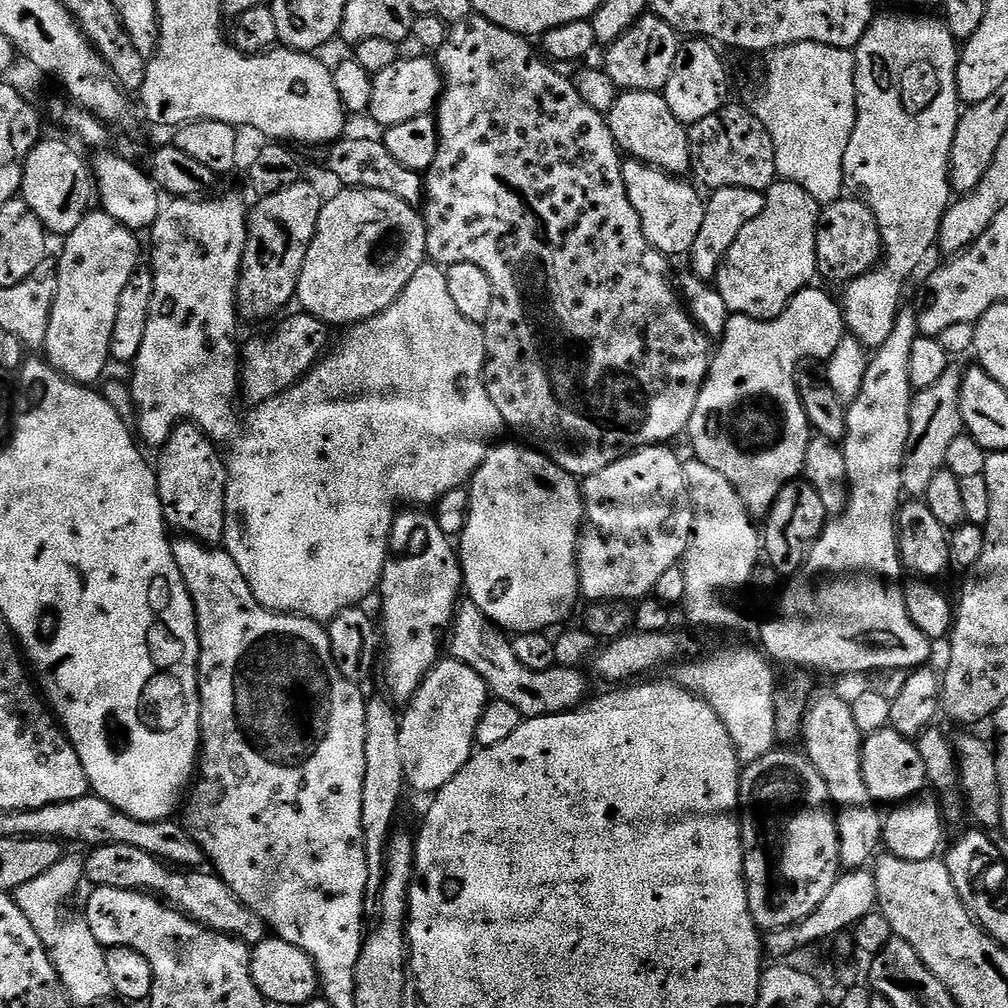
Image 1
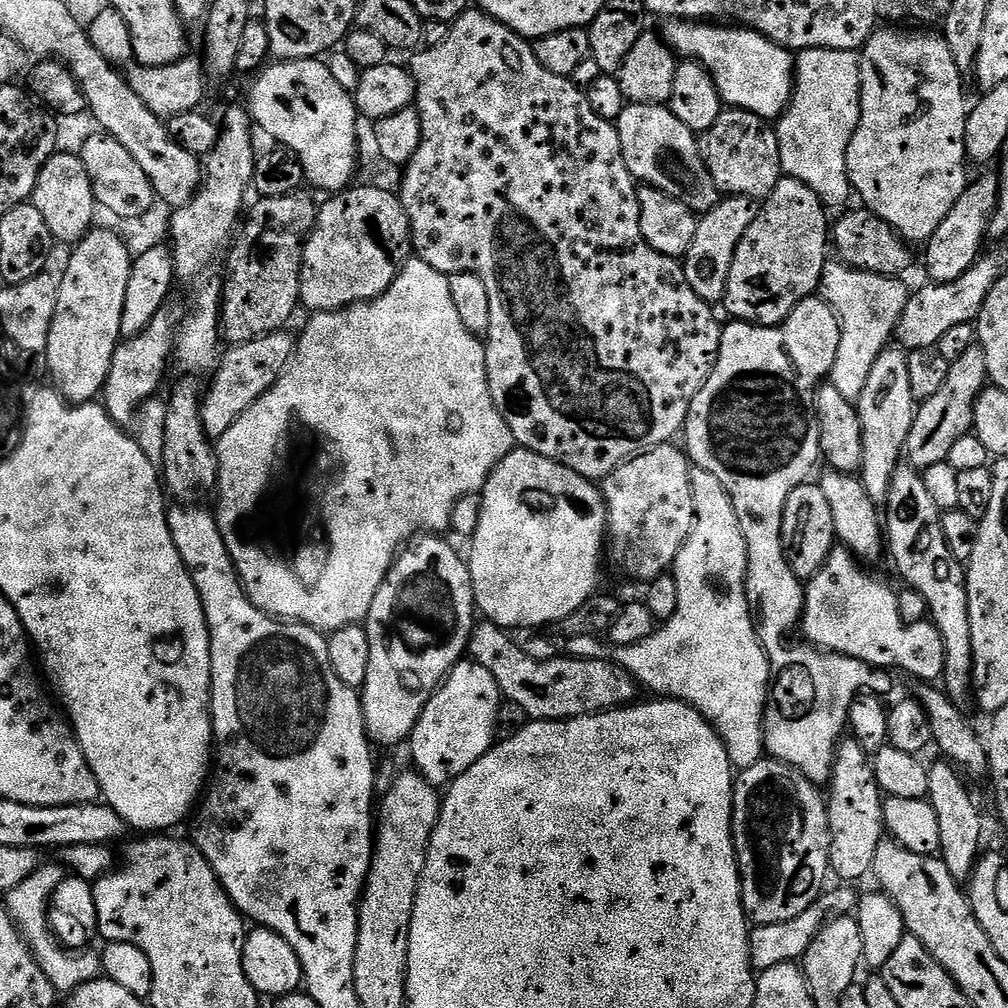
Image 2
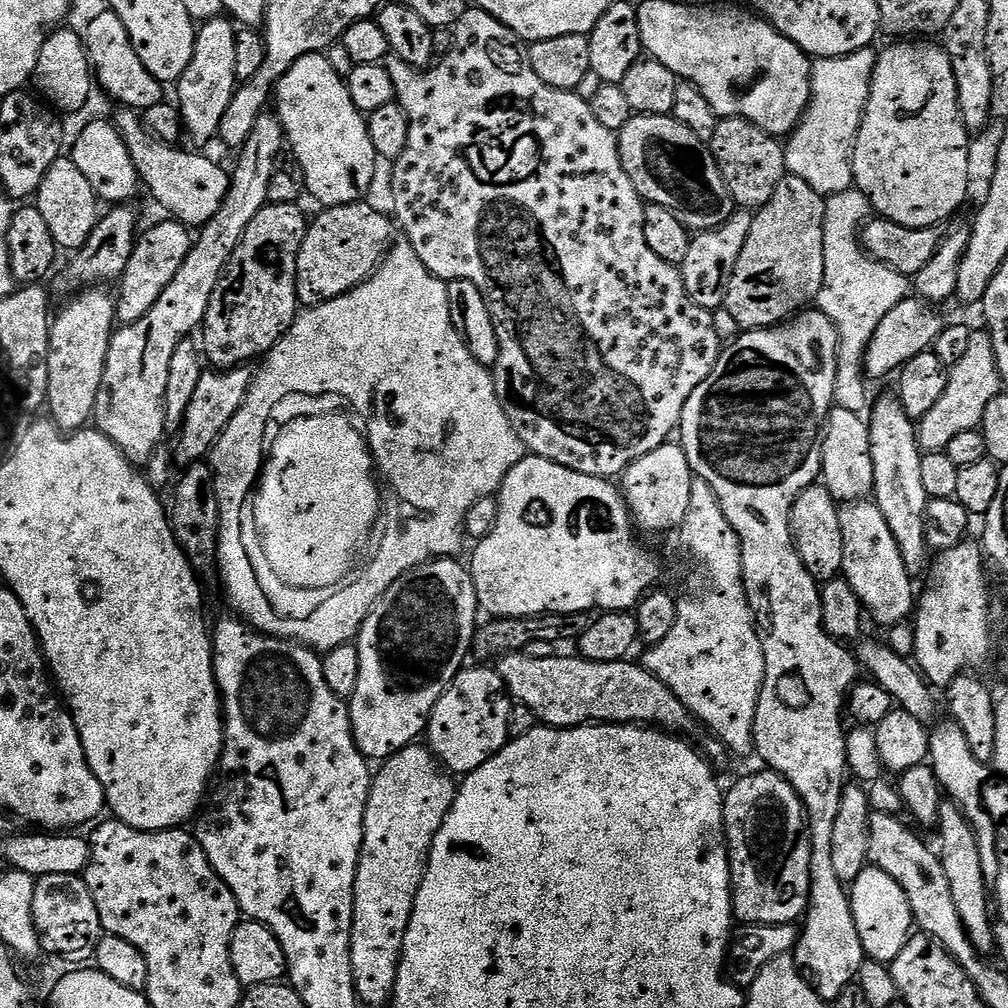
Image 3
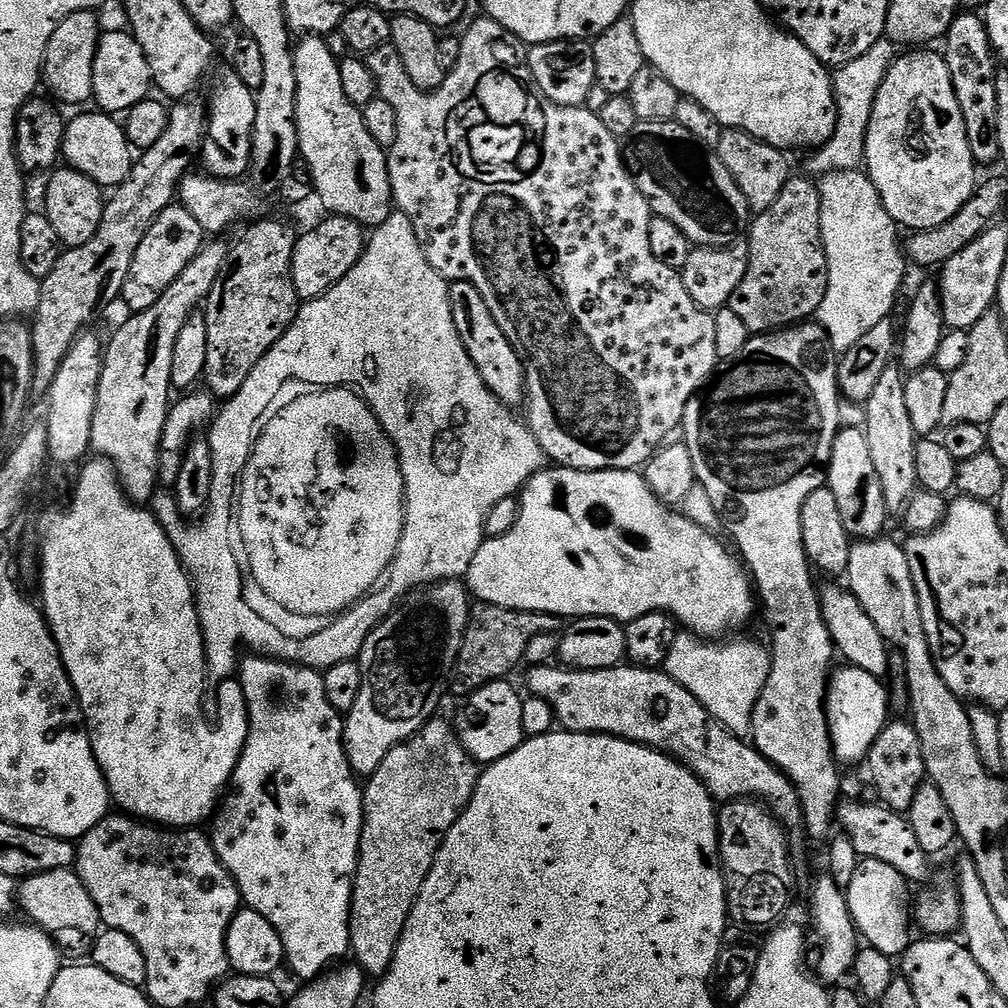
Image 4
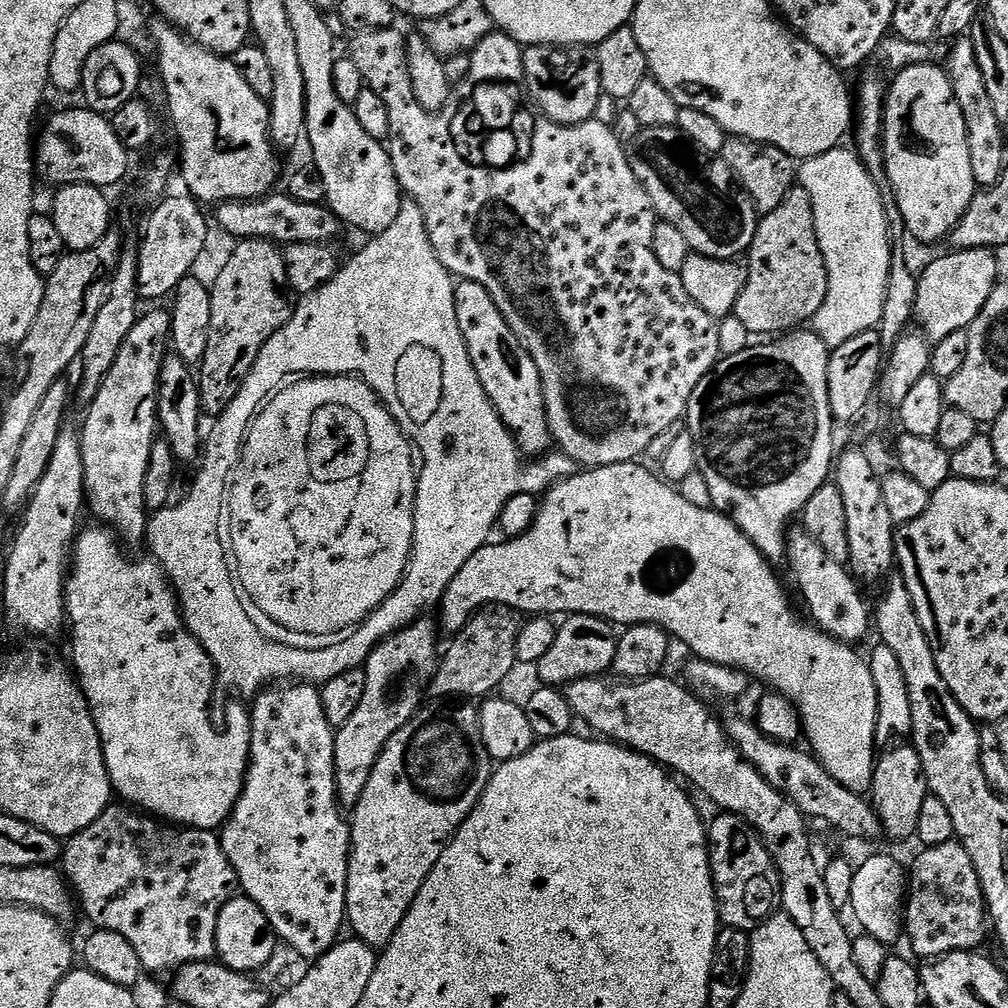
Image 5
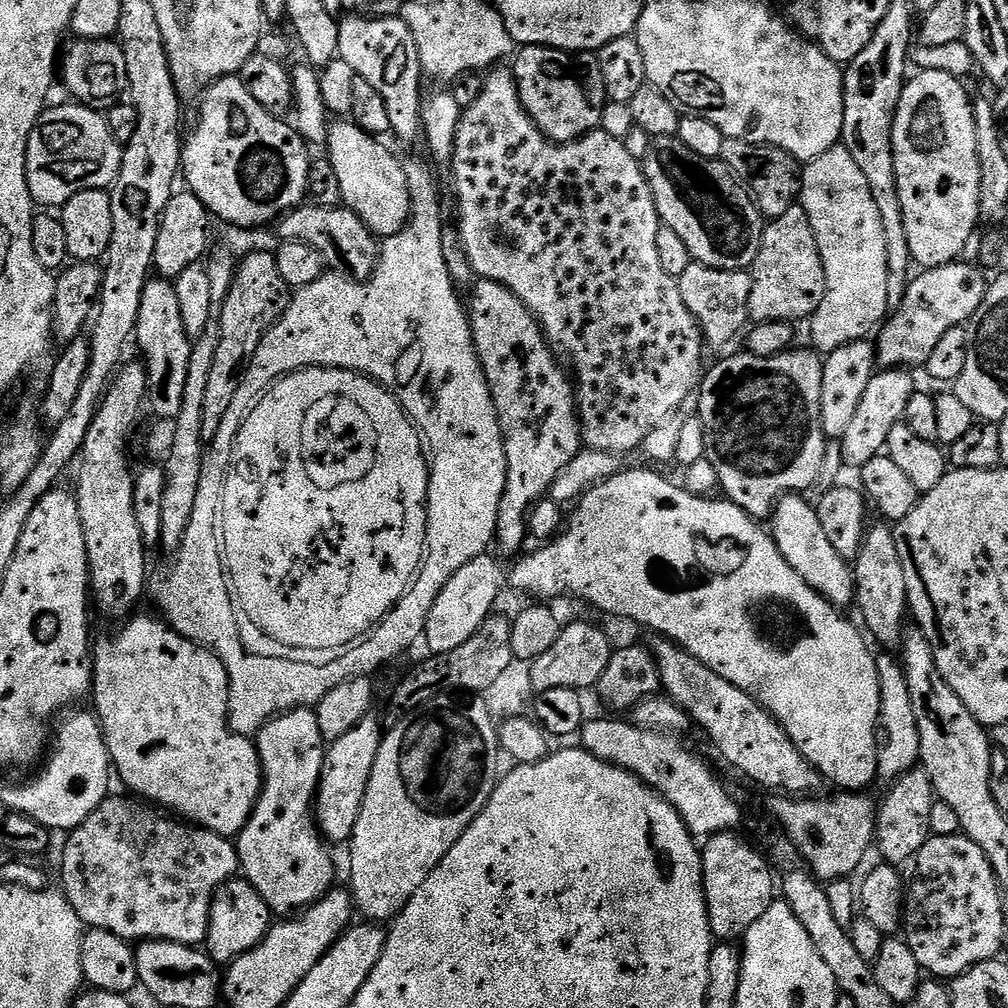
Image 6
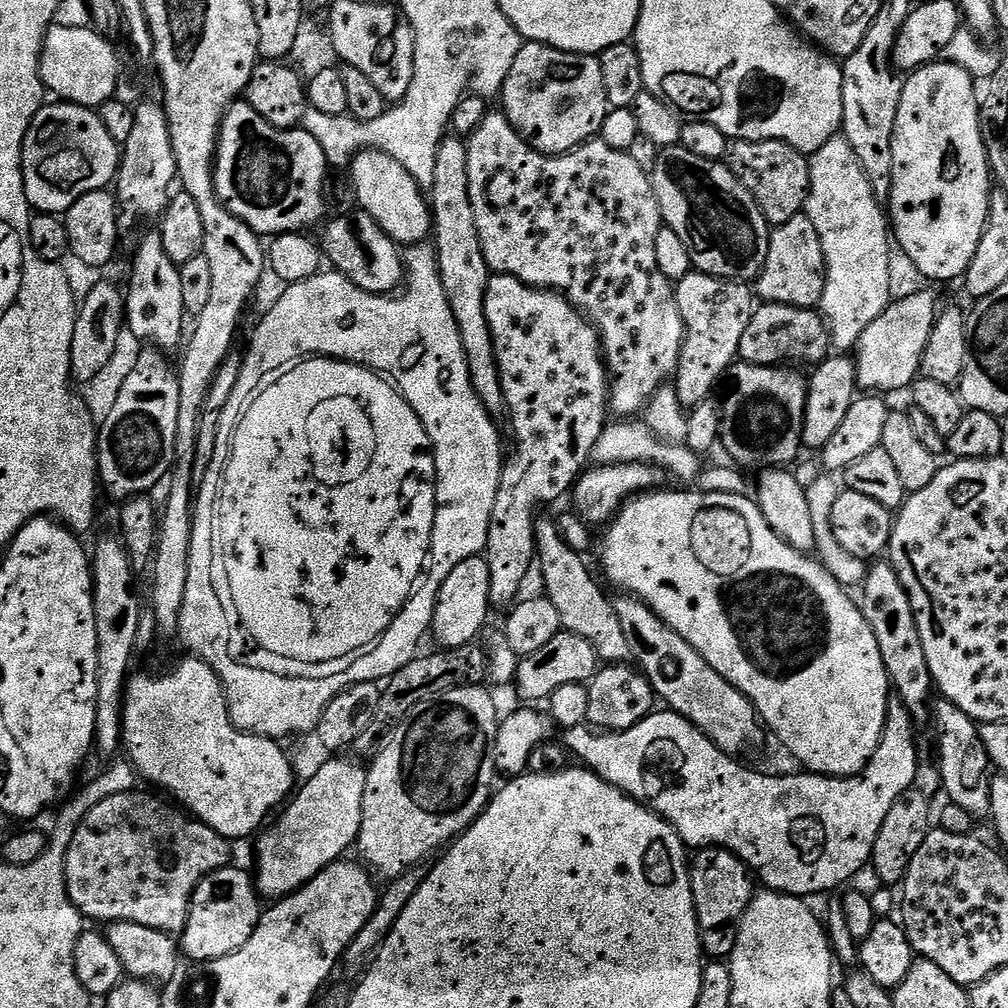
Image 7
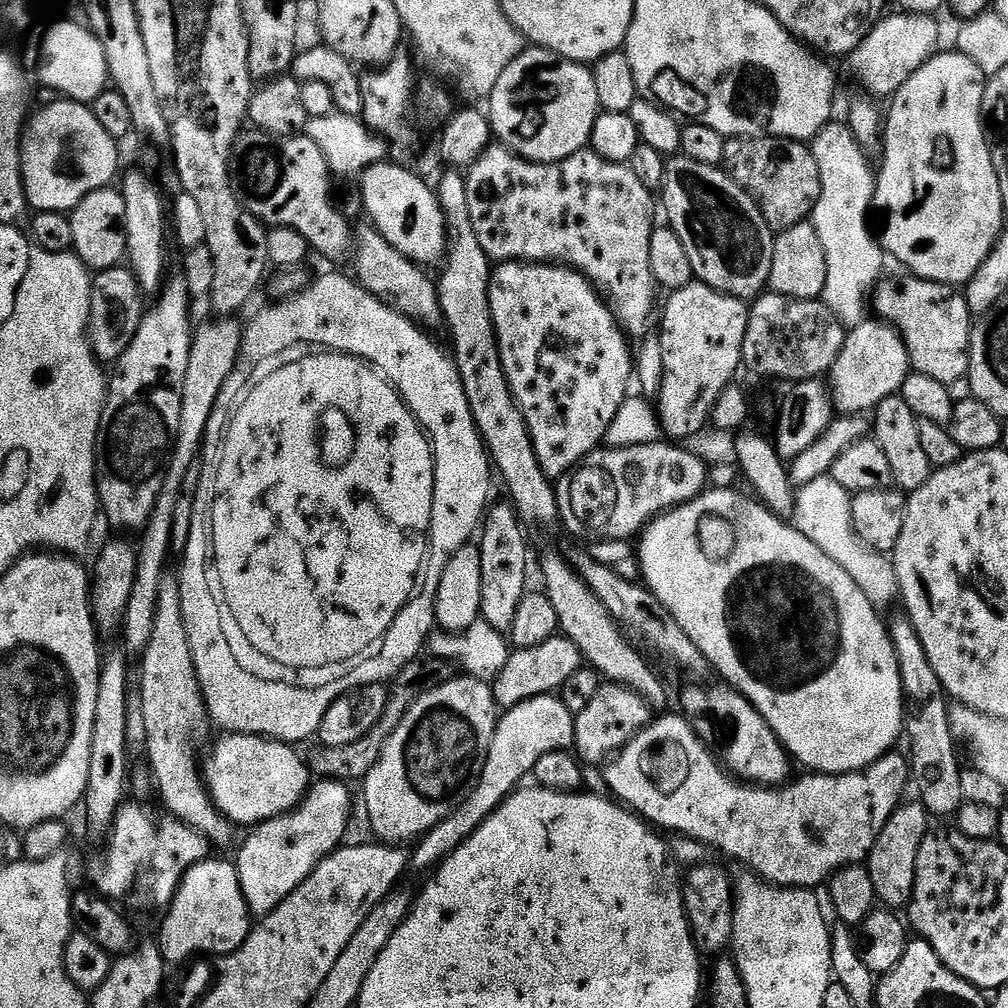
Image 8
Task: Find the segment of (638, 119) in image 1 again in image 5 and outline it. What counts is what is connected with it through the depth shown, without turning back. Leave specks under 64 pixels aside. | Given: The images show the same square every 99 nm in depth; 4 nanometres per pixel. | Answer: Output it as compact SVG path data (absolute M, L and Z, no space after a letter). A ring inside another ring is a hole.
M677 127L641 128L638 138L634 138L634 142L627 145L626 151L638 182L642 182L646 194L650 194L650 202L657 217L681 232L686 237L689 249L695 255L719 260L735 260L747 253L748 247L754 242L758 213L748 193L740 187L724 159L697 152Z

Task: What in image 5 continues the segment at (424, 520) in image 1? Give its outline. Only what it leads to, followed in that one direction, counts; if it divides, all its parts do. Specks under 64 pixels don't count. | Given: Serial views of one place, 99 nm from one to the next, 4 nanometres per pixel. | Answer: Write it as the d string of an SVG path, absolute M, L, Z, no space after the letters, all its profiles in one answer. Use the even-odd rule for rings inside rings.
M418 619L408 627L400 628L394 635L385 638L362 665L366 674L366 691L362 694L362 702L358 702L358 710L354 710L354 718L350 718L350 722L346 722L346 726L342 726L336 732L336 745L334 746L336 795L340 797L340 803L345 809L355 809L356 803L366 790L366 782L370 782L370 774L386 742L390 742L390 738L398 730L402 730L402 726L406 726L406 722L410 722L417 712L421 711L420 699L424 696L424 687L427 684L429 687L435 681L436 666L440 663L442 655L441 633L438 631L437 621L428 619Z

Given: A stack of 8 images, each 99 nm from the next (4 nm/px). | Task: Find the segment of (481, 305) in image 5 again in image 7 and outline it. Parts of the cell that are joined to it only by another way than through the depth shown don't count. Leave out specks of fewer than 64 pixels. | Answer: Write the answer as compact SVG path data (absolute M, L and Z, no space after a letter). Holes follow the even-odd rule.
M492 274L488 277L486 286L486 322L490 322L490 334L494 340L494 354L498 362L498 370L502 378L502 394L504 395L504 406L507 419L512 419L512 436L516 439L516 449L512 452L512 460L505 459L500 470L500 481L498 482L498 494L494 494L494 510L492 521L488 531L488 546L486 559L490 578L488 579L488 598L493 605L505 604L511 606L517 603L521 595L520 587L528 576L528 571L533 571L536 558L536 522L540 504L548 504L551 500L560 500L564 495L573 491L574 485L585 471L586 465L592 460L592 451L598 442L598 438L604 433L604 425L610 420L610 377L608 365L604 363L604 349L600 347L600 334L580 315L568 297L551 290L543 288L532 288L523 284L513 276L501 276Z

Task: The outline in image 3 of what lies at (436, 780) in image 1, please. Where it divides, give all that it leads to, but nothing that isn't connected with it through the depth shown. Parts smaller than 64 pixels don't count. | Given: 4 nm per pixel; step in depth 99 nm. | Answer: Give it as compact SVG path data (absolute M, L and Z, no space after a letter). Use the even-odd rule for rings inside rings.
M471 666L461 668L460 673L453 678L450 686L442 694L442 698L438 698L438 702L428 719L427 747L432 749L436 759L452 774L457 774L456 772L467 774L478 770L478 766L482 766L482 762L494 758L494 754L501 752L510 739L508 727L510 726L514 701L508 695L506 682L500 677L497 669L492 666L480 667L484 668L471 668Z

